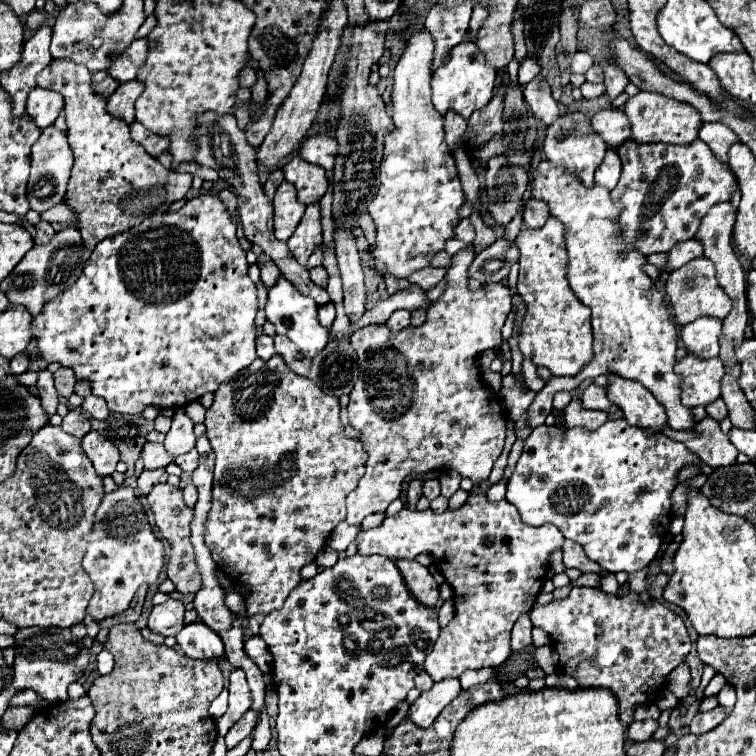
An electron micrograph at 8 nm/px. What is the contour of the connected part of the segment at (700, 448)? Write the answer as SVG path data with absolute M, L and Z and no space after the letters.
M711 416L703 418L695 426L697 436L689 432L677 432L669 426L663 426L661 432L665 432L669 438L683 442L691 452L695 452L705 464L717 468L717 466L729 466L735 462L737 452L731 440L721 432L719 422L713 420Z

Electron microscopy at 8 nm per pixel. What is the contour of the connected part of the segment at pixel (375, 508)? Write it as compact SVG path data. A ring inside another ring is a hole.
M473 244L453 256L445 274L447 286L439 300L427 308L427 320L421 326L391 332L385 324L369 324L351 336L351 346L359 360L359 380L349 394L349 424L361 432L359 442L369 454L369 460L357 490L347 496L347 524L361 524L365 516L385 512L399 498L401 484L409 474L453 468L461 476L481 482L489 478L493 462L503 450L507 420L499 400L481 384L477 356L501 344L501 328L511 312L511 292L502 283L491 283L476 291L467 288L467 266L471 258L475 258Z

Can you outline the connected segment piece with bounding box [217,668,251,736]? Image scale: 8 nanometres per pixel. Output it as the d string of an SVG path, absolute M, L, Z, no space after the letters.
M235 668L231 672L231 684L229 684L229 708L227 712L217 720L217 732L219 736L225 736L233 722L241 718L243 712L247 712L251 706L251 694L245 680L245 672L241 668Z

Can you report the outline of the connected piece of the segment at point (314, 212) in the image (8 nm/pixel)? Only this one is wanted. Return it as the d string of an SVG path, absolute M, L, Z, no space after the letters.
M319 202L309 204L295 234L287 240L287 246L291 250L291 254L297 258L297 262L301 266L307 264L307 258L315 252L315 248L319 248L319 244L323 242L321 238L321 208Z

